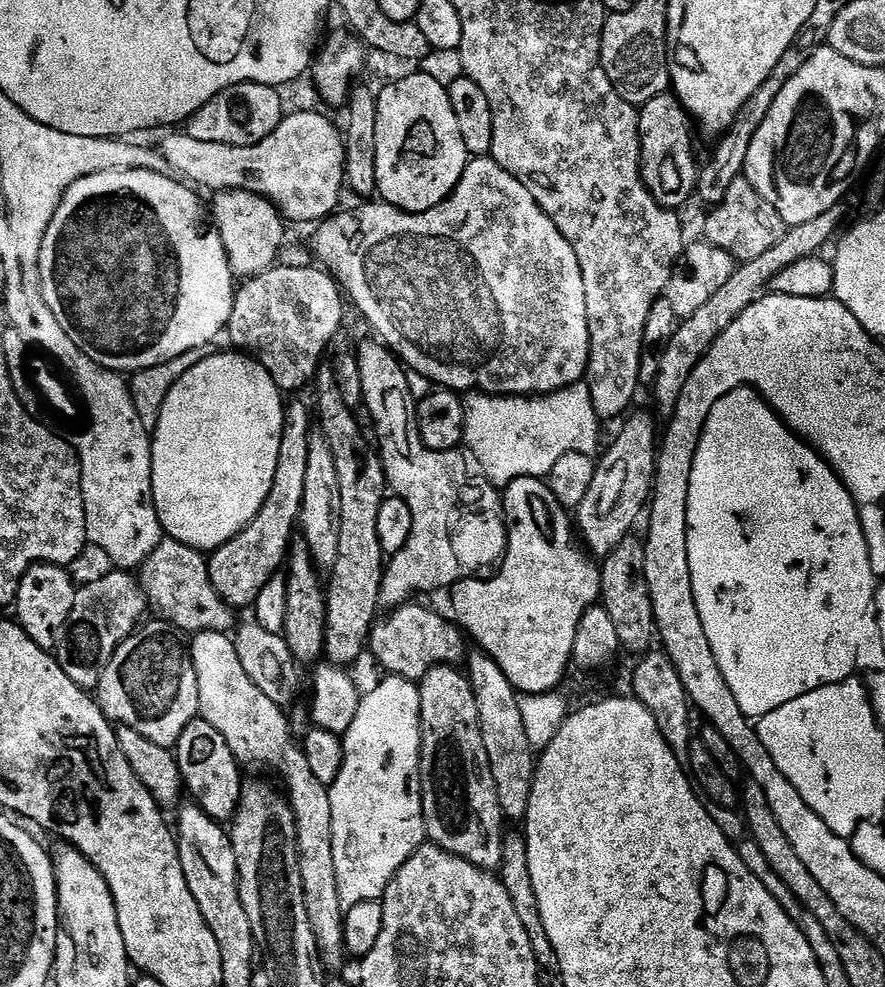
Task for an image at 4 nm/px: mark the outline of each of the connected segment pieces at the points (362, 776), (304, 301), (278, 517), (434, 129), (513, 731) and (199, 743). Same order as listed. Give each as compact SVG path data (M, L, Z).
M388 674L383 678L373 692L361 695L358 714L354 714L354 722L342 734L344 757L338 778L327 785L334 874L344 910L358 906L358 902L380 900L400 867L426 840L420 797L420 689L400 676Z
M276 264L256 277L245 279L233 295L226 336L237 351L258 361L270 374L276 388L286 394L311 383L319 371L324 350L339 332L344 318L344 300L339 289L330 280L320 278L319 271L321 269L313 265L286 268Z
M296 400L287 405L282 441L279 442L278 465L270 494L247 527L209 555L208 578L212 588L234 610L251 607L259 590L262 590L270 577L277 575L287 557L292 542L290 536L292 532L294 534L294 527L299 521L302 493L305 490L309 434L312 431L310 418L309 405L307 408L302 401Z
M421 70L414 72L413 76L404 76L401 80L386 85L376 96L376 191L379 199L385 204L393 204L395 208L400 208L404 212L425 212L438 206L455 190L466 170L470 157L462 142L462 134L458 134L458 118L454 118L454 106L448 97L447 87L434 82Z
M483 650L469 651L466 656L466 675L472 684L472 693L478 702L478 722L482 742L486 746L486 758L494 778L500 810L509 821L523 821L532 789L534 750L526 738L525 727L519 714L518 693L511 682L502 674L498 665Z
M197 718L188 723L186 730L182 730L174 749L174 755L187 795L188 792L192 795L189 797L199 804L201 810L211 820L231 821L232 817L236 815L236 803L240 800L242 768L236 763L226 738L222 738L222 734L218 734L218 730L214 730L214 726Z

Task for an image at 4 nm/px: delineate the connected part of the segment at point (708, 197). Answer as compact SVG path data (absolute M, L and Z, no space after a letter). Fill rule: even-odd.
M789 50L786 54L782 54L782 58L770 74L770 78L750 97L746 102L746 106L742 106L742 110L738 110L738 114L728 131L715 141L715 144L717 143L716 149L713 150L708 165L705 168L703 165L698 172L695 195L698 200L700 196L702 203L708 204L707 206L720 204L722 198L726 196L726 190L730 188L730 182L739 180L744 176L744 163L746 162L746 154L750 150L750 142L754 138L758 126L762 126L774 98L780 93L780 87L800 68L801 60L802 56L799 56L796 50Z

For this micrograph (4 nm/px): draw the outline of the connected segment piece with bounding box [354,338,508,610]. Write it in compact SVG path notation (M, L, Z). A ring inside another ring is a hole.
M379 339L364 340L360 349L354 352L358 370L362 376L363 407L368 408L372 420L376 423L376 436L380 439L378 455L384 465L384 478L389 489L410 506L412 529L406 546L398 550L387 561L382 586L380 587L380 607L384 610L399 608L407 604L419 592L432 592L435 588L447 589L461 580L479 577L483 568L499 565L504 550L508 546L508 530L504 522L502 496L487 478L470 463L463 451L435 452L428 449L419 436L419 426L414 415L413 405L408 405L408 372L405 365L394 355L391 348Z

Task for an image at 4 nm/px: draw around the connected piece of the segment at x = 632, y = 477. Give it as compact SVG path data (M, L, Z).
M635 412L623 421L625 424L621 426L620 433L613 438L612 445L603 449L604 457L596 460L594 482L590 482L586 498L582 498L582 502L574 510L575 527L582 540L584 535L583 543L587 551L596 558L609 556L614 546L618 546L618 542L627 538L633 531L636 519L639 516L641 519L652 494L658 430L656 434L656 424L646 413Z

